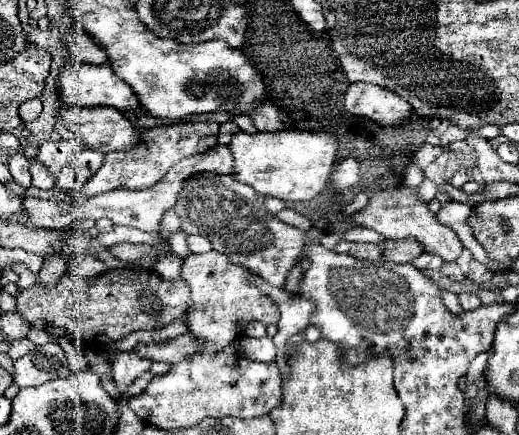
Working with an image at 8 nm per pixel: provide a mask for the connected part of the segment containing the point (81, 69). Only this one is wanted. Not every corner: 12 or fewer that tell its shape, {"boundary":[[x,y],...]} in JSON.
{"boundary":[[64,61],[62,105],[102,103],[138,111],[132,87],[110,65]]}

